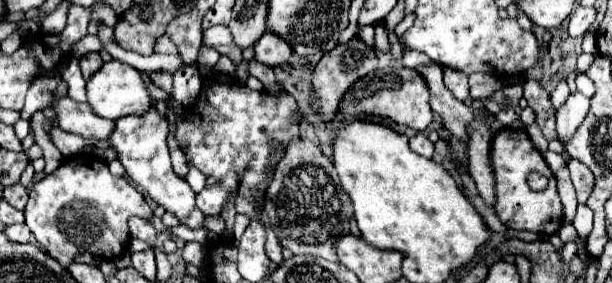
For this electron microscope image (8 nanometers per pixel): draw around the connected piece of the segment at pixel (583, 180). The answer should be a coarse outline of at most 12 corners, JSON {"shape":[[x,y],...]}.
{"shape":[[577,159],[568,169],[578,203],[593,190],[593,174]]}

